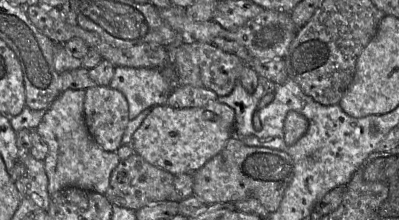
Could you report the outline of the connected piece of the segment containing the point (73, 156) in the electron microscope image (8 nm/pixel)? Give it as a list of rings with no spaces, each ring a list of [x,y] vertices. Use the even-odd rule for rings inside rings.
[[[85,90],[63,91],[47,109],[36,128],[49,148],[44,160],[49,195],[66,187],[104,194],[109,187],[111,173],[120,162],[116,152],[103,150],[90,135],[84,119],[84,98]]]

